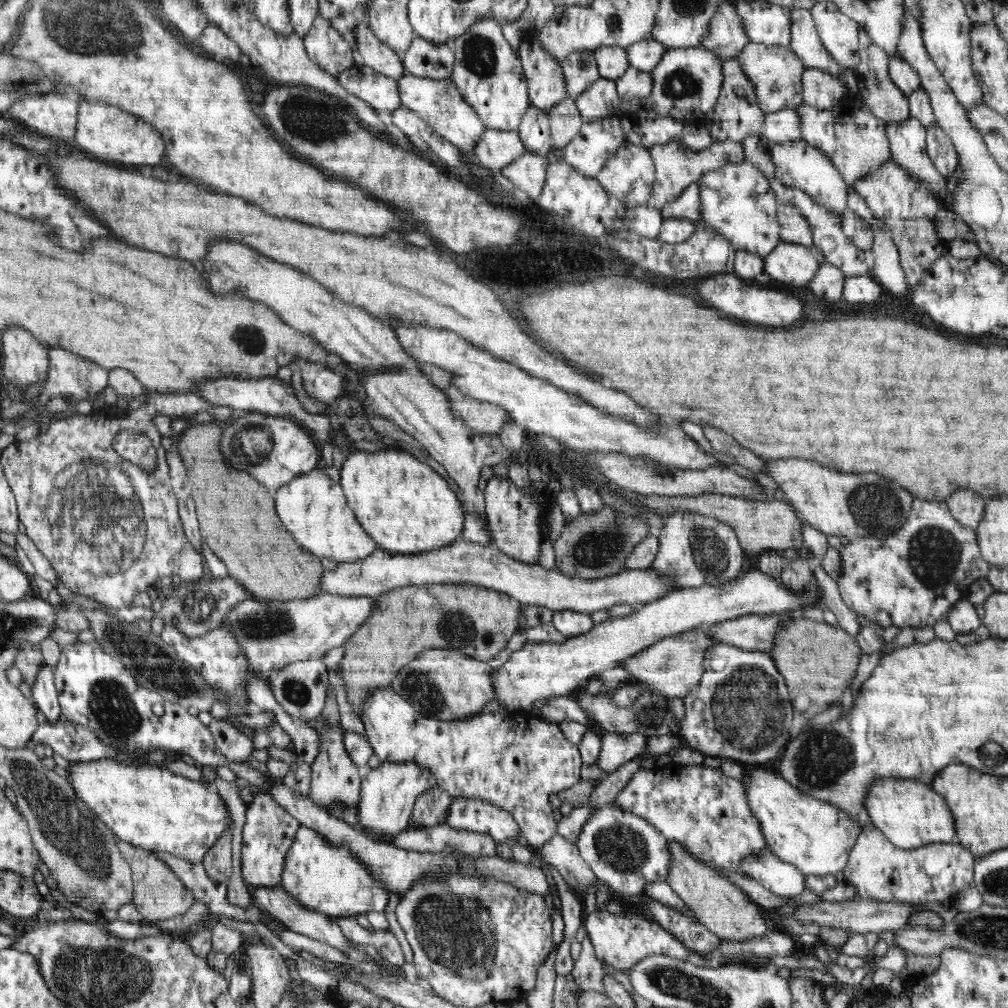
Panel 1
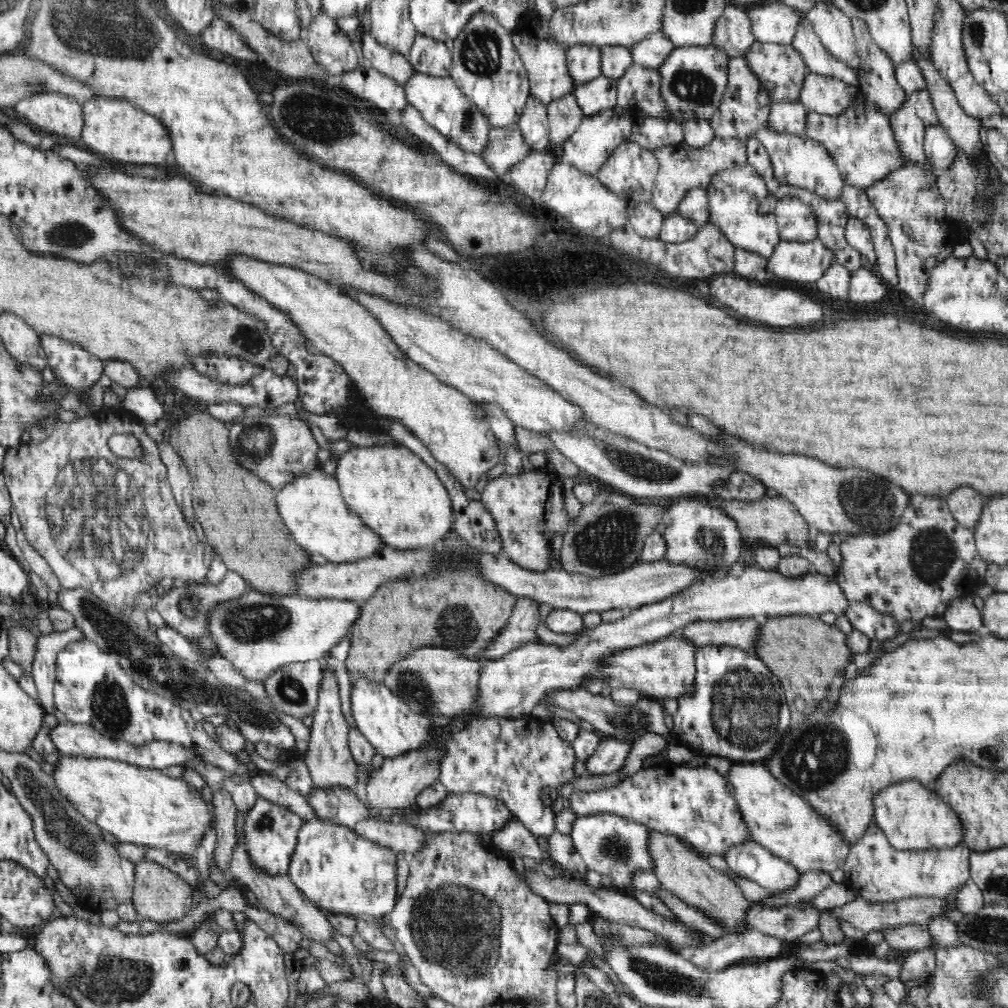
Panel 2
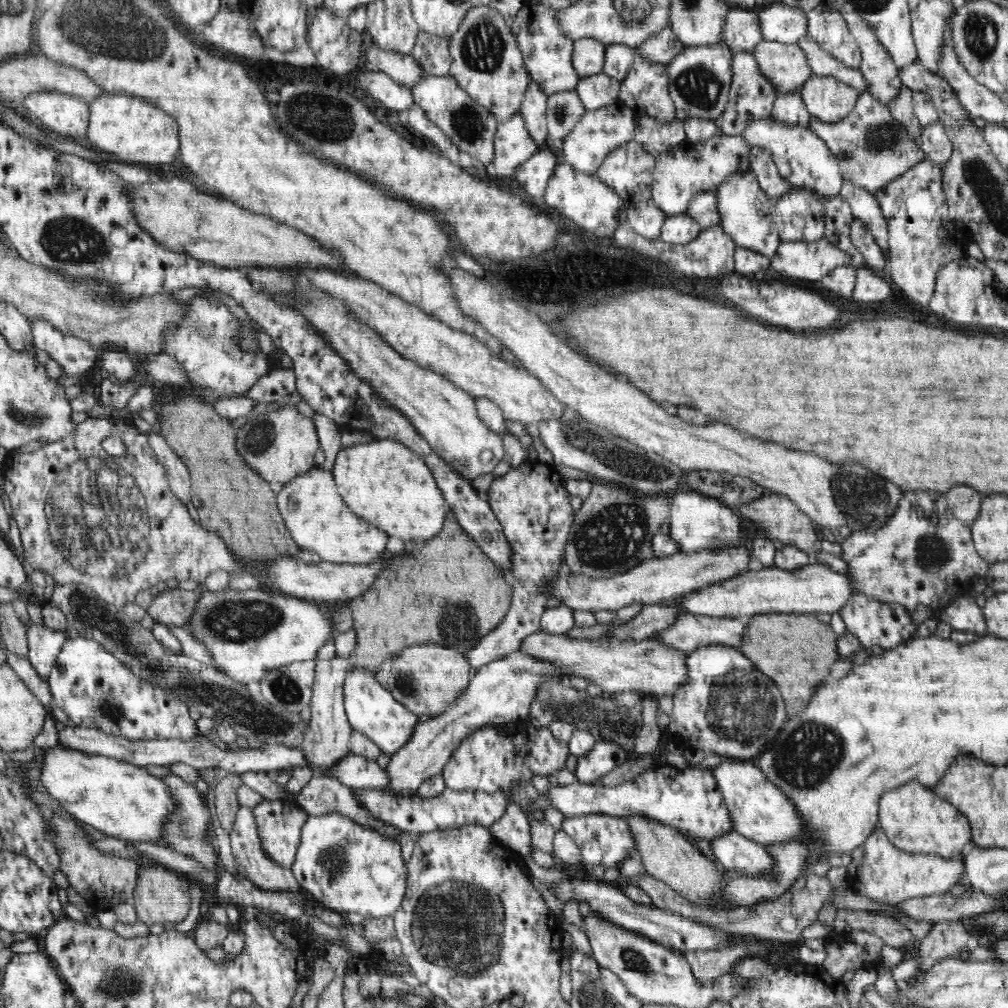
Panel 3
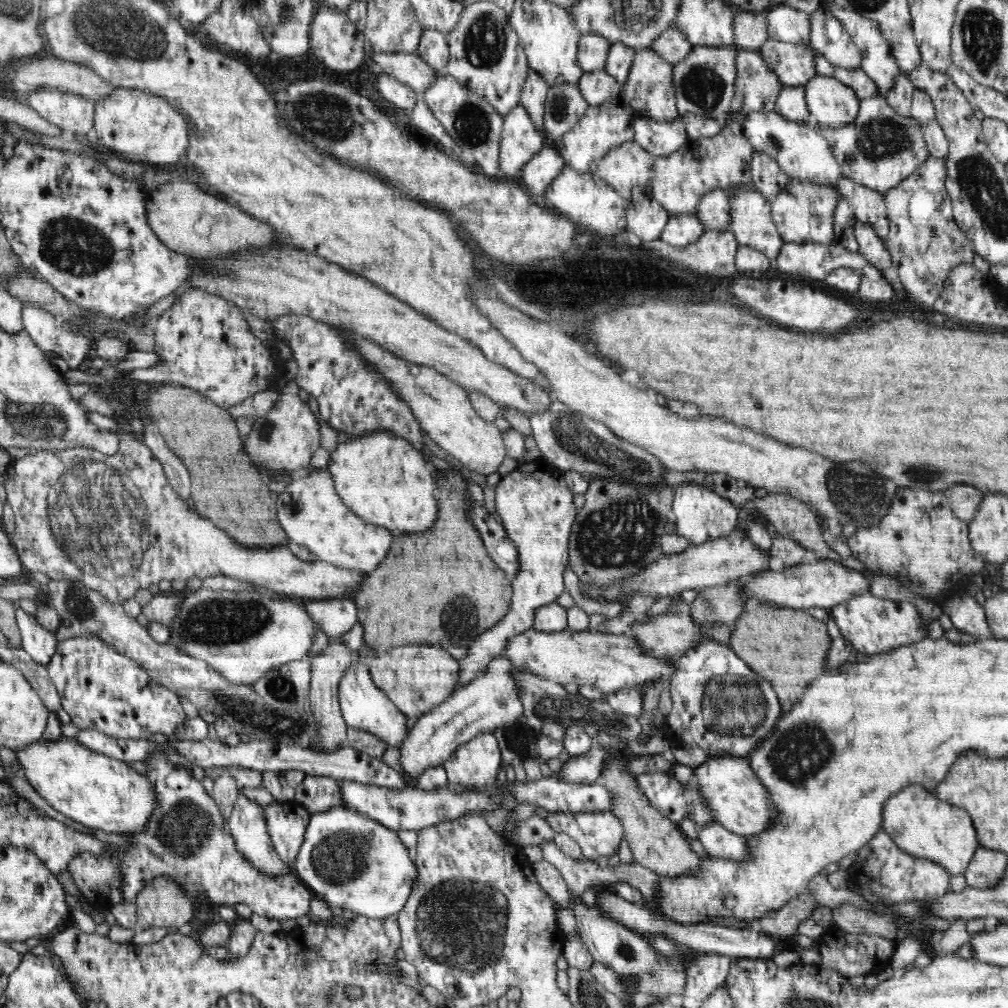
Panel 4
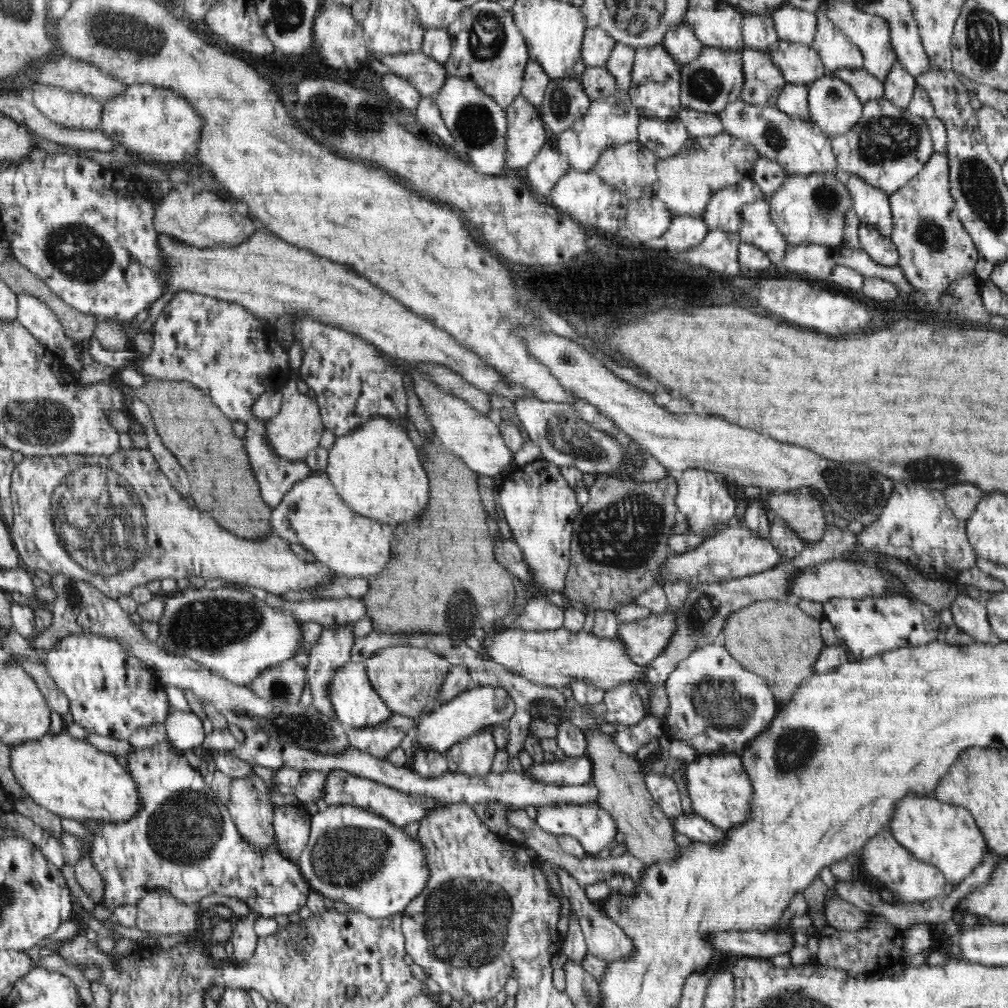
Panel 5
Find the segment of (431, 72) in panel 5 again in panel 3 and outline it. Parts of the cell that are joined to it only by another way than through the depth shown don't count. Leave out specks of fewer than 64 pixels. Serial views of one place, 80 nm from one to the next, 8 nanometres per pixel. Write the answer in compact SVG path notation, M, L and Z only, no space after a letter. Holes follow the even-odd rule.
M372 44L368 48L368 58L378 66L378 71L388 74L398 84L411 89L413 86L426 76L422 65L414 59L411 55L388 52L376 48L376 44Z

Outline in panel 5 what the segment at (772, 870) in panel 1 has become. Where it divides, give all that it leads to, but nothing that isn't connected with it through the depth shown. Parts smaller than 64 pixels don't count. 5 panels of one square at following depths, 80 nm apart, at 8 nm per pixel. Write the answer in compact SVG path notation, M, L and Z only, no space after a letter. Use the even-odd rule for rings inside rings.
M685 813L672 819L675 832L688 836L693 841L708 844L721 843L725 839L724 829L714 826L710 821L704 820L700 815L686 815Z

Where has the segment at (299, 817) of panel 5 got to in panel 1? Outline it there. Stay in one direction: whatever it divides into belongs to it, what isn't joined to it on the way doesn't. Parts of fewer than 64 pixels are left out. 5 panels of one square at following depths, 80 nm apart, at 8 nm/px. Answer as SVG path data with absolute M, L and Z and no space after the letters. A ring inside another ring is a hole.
M257 791L252 802L247 805L245 823L242 830L241 868L243 883L250 893L258 889L271 889L281 884L281 875L285 866L285 856L292 846L300 821L280 806L268 793Z

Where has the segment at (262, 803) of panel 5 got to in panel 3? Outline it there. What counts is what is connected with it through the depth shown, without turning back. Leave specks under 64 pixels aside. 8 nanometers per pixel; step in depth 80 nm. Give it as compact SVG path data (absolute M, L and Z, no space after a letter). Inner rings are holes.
M239 805L234 822L229 835L237 872L251 880L257 888L264 890L267 894L274 894L274 892L278 894L278 892L286 892L286 890L291 894L292 892L304 894L304 890L301 889L291 870L282 868L276 865L276 862L270 861L268 854L265 854L265 851L261 849L260 837L256 832L256 819L254 819L252 809Z

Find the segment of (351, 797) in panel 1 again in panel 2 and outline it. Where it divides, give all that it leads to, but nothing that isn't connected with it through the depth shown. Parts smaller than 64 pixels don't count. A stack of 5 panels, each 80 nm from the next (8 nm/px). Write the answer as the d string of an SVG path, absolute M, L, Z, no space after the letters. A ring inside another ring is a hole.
M323 662L323 675L317 694L317 705L313 712L313 722L310 728L311 742L303 761L309 768L313 790L328 790L330 788L356 788L358 782L358 763L354 760L348 746L349 725L342 713L340 688L336 674Z

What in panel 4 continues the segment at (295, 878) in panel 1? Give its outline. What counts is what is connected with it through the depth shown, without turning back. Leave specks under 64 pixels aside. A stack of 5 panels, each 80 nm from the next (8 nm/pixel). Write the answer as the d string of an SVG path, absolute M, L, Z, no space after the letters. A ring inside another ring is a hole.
M335 806L326 812L311 815L304 832L296 863L292 870L298 881L321 901L336 908L351 910L355 915L363 915L372 919L384 919L398 915L403 909L409 895L412 894L416 869L414 856L410 855L398 833L381 825L350 807Z

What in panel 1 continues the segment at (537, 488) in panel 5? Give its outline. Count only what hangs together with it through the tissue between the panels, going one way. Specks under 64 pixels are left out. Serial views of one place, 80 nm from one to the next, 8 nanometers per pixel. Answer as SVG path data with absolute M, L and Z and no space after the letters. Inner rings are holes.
M494 475L487 480L483 491L486 515L488 515L487 522L493 535L494 544L504 554L528 565L538 564L540 546L545 540L542 531L548 526L548 514L552 503L546 490L538 492L534 483L531 484L531 488L536 492L538 502L529 498L526 493L522 493L510 477L502 478Z

